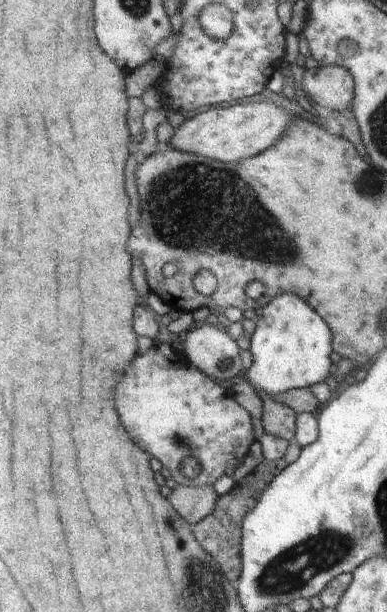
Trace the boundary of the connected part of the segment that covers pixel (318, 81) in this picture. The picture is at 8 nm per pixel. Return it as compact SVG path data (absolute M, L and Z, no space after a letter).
M323 66L305 71L301 87L307 98L320 110L345 111L352 109L354 81L352 75L341 66Z

